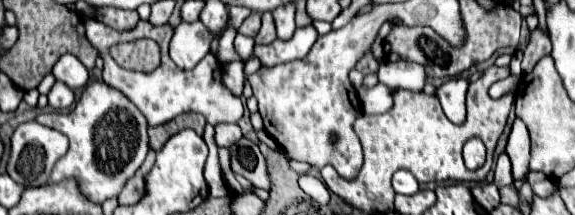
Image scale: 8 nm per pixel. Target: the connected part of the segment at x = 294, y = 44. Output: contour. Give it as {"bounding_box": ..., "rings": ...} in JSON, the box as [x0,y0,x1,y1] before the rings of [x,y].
{"bounding_box":[253,27,318,68],"rings":[[[310,27],[297,28],[289,40],[275,40],[273,44],[267,44],[267,46],[255,44],[253,56],[259,58],[265,68],[305,58],[318,37],[316,30],[315,40],[306,38],[308,34],[310,34]]]}

